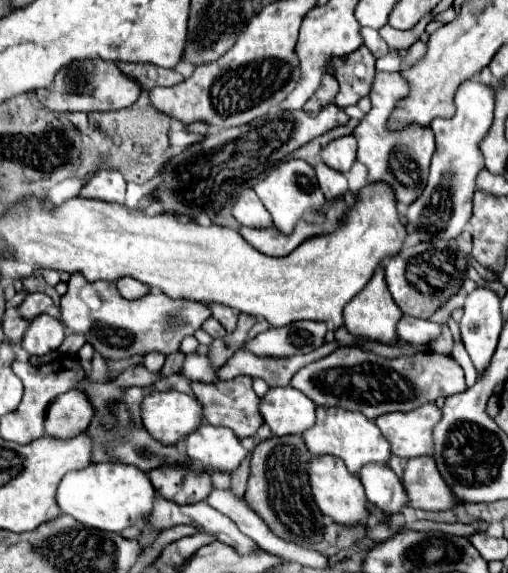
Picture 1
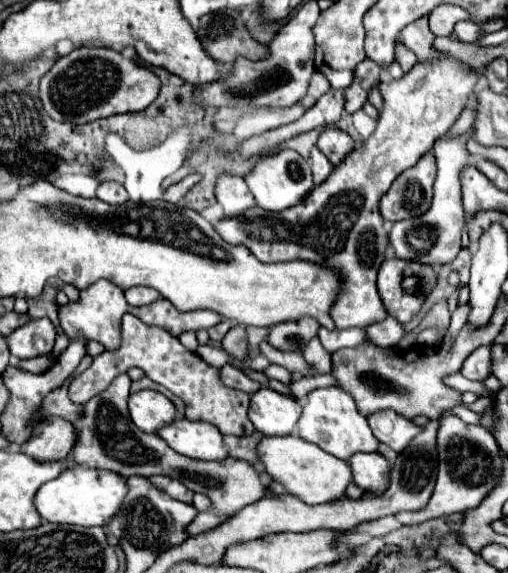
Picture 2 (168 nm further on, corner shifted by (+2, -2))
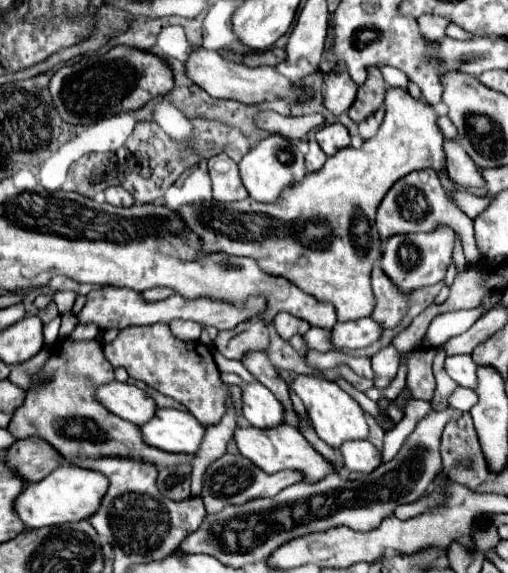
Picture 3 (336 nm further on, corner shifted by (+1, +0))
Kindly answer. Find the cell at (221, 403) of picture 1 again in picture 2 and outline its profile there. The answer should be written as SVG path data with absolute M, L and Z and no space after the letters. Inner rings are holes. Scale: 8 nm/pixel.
M126 313L122 319L122 345L116 351L102 351L94 357L92 365L78 375L70 385L70 399L74 403L86 403L94 395L102 393L104 387L116 379L116 375L126 373L130 367L140 367L144 373L170 389L176 397L180 397L186 403L186 417L190 421L206 421L216 425L224 435L250 435L254 431L252 421L248 419L248 405L250 395L238 389L228 389L216 379L216 369L206 365L196 353L184 349L184 345L172 337L168 331L160 327L152 327L136 319L134 315Z

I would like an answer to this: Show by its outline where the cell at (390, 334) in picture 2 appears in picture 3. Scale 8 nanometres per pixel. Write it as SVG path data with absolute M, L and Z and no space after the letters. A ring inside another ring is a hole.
M371 317L349 323L335 323L331 329L331 345L333 349L361 349L369 347L381 335L381 325L377 325Z

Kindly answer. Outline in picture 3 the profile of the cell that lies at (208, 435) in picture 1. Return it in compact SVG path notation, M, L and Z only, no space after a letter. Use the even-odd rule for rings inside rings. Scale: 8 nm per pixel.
M169 407L157 409L155 415L145 425L139 425L139 429L141 429L143 443L147 443L149 447L155 447L167 453L189 453L189 455L199 449L203 433L205 433L205 427L191 413L169 409Z

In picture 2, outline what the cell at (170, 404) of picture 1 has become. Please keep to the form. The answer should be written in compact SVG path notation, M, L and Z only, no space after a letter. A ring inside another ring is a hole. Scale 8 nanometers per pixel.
M156 391L132 393L128 399L128 409L134 425L144 433L158 433L178 417L174 403Z

